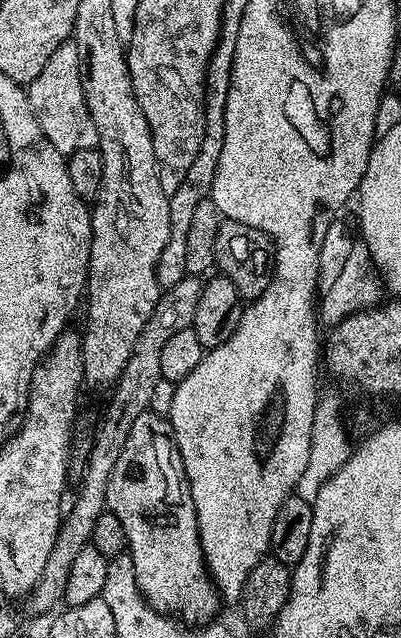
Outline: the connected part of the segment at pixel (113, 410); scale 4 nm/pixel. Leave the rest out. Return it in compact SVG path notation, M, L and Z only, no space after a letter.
M186 275L178 284L165 288L161 297L156 301L156 309L152 309L152 317L148 317L148 325L144 325L144 333L136 337L136 345L132 349L132 357L128 357L128 365L124 365L122 375L117 383L113 384L109 392L110 404L98 423L98 432L90 443L90 456L86 459L86 472L82 475L82 484L78 487L78 496L74 504L69 504L68 510L62 516L62 524L56 537L56 545L52 545L52 553L48 553L48 562L44 564L44 573L40 573L40 581L34 586L29 596L26 611L30 615L46 615L57 603L61 604L66 597L66 586L68 585L68 569L72 569L72 561L76 561L76 553L84 549L84 545L90 542L92 525L96 525L96 517L107 510L106 494L108 493L108 481L112 477L112 469L116 469L116 461L120 461L120 453L124 449L124 441L128 441L128 433L132 433L132 425L136 425L136 417L147 414L150 411L152 393L156 390L156 381L160 381L160 352L164 350L164 344L172 333L180 333L180 329L188 329L192 326L196 317L196 304L200 301L203 280L196 275Z

